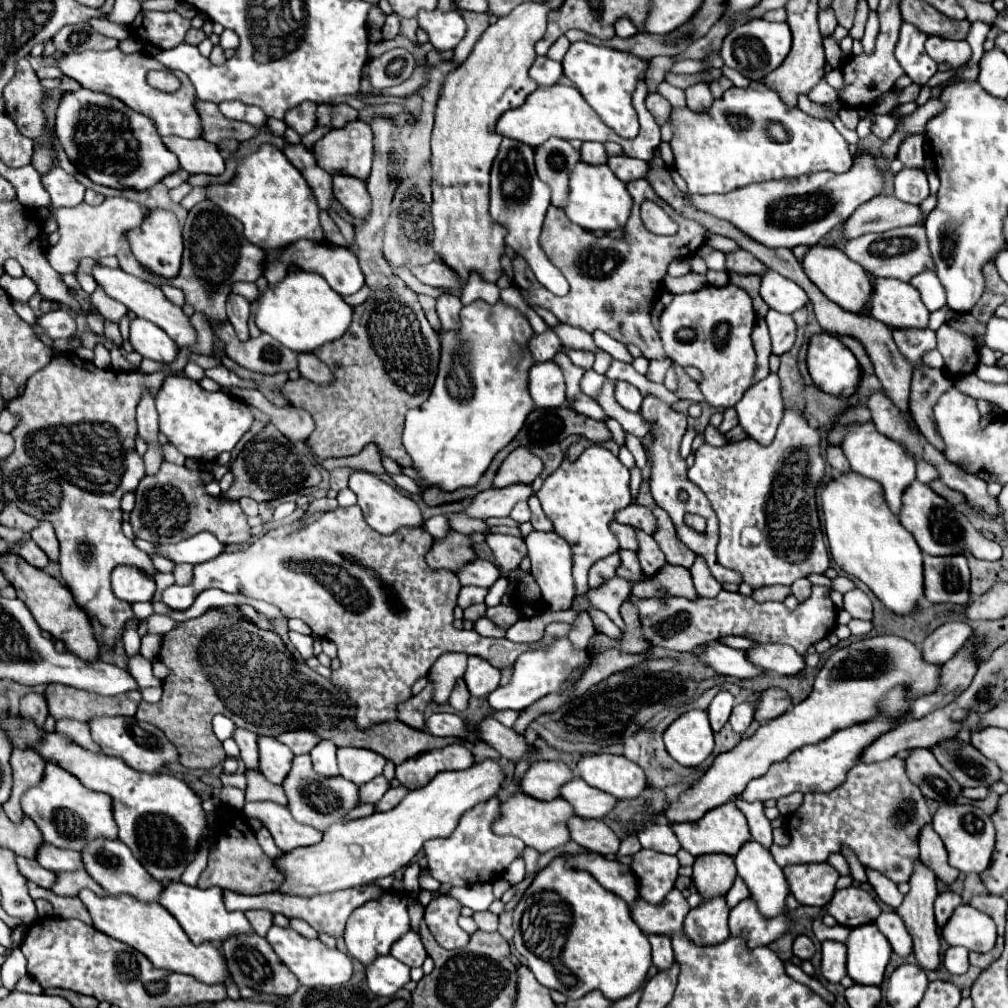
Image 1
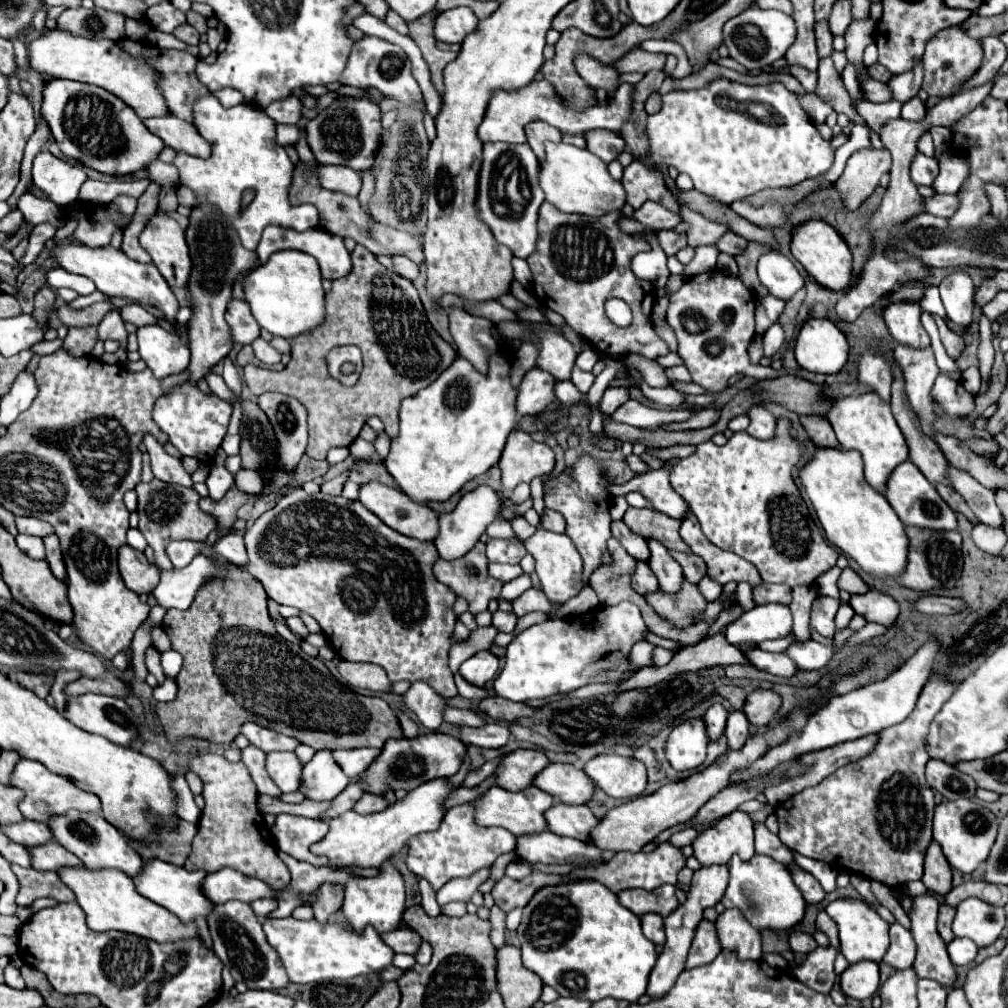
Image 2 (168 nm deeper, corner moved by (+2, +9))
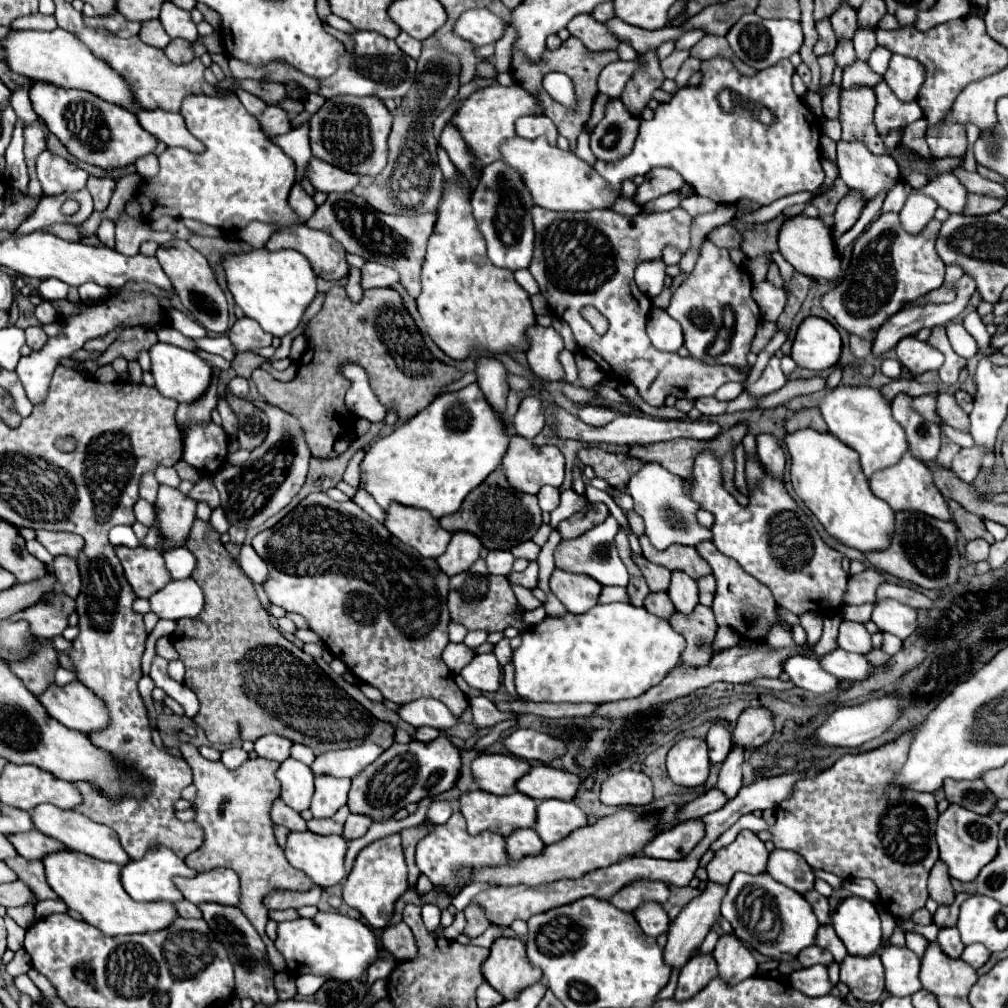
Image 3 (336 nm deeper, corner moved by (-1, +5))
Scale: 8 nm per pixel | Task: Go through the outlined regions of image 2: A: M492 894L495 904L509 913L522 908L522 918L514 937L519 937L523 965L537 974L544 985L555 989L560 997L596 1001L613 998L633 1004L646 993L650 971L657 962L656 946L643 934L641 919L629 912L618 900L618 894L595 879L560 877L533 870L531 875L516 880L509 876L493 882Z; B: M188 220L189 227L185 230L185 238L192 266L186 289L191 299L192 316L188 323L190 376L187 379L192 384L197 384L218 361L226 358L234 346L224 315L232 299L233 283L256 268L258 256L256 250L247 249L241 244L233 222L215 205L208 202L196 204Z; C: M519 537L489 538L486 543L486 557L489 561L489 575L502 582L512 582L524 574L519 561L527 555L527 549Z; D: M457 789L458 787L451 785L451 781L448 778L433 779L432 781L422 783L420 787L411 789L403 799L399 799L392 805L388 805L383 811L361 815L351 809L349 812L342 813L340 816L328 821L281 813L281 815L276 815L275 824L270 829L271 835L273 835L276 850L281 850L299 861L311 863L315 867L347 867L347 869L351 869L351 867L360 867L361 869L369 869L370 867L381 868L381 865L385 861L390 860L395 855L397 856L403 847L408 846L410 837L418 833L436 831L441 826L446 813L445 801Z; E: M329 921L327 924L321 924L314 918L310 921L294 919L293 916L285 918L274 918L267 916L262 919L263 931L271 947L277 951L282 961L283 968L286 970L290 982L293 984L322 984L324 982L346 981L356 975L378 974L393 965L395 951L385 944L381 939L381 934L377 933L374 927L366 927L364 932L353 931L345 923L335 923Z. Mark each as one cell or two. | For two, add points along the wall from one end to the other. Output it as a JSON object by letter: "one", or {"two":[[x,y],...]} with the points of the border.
{"A":{"two":[[563,879],[557,883],[542,886],[522,908]]},"B":"one","C":{"two":[[489,562],[504,563],[518,564]]},"D":{"two":[[327,821],[327,832],[310,848],[318,855],[323,856],[328,865]]},"E":"one"}

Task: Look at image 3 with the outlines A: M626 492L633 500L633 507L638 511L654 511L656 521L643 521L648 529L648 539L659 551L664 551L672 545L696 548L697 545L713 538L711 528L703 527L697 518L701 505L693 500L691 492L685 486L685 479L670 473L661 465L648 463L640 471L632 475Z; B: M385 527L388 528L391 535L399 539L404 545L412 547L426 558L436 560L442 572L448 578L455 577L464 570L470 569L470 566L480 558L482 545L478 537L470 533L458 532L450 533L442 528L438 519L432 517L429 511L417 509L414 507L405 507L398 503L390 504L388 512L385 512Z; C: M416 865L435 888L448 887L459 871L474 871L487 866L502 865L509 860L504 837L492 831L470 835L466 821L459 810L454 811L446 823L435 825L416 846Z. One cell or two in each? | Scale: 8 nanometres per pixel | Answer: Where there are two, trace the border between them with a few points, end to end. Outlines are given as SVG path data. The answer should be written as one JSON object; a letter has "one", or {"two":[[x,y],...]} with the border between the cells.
{"A":"one","B":{"two":[[453,534],[443,552],[434,559]]},"C":"one"}

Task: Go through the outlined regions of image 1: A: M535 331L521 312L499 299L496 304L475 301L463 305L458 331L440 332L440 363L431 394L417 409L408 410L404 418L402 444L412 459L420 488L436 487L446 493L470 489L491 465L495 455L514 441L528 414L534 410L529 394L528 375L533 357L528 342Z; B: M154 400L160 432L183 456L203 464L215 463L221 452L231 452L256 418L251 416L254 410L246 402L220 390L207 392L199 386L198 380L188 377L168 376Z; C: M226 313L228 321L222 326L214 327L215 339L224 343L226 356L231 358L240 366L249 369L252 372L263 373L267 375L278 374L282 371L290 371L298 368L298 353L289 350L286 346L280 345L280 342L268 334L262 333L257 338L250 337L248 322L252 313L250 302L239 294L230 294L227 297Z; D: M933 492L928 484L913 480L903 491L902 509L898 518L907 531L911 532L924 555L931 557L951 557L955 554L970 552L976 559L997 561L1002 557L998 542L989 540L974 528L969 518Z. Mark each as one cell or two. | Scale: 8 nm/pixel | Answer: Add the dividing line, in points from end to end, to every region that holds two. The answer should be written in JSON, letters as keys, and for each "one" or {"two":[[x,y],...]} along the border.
{"A":"one","B":"one","C":{"two":[[229,321],[235,335],[240,340],[244,341],[250,337]]},"D":"one"}

